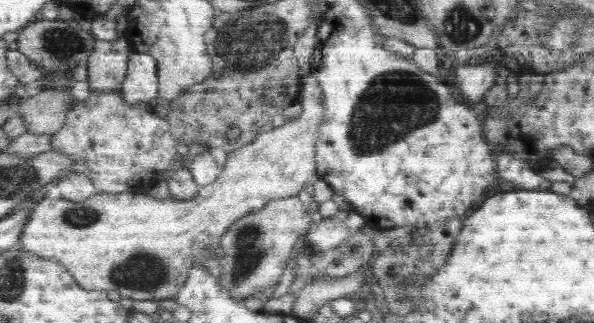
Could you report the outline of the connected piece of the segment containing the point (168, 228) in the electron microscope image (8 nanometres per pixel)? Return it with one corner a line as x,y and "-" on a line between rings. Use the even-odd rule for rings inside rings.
312,72
304,78
302,84
302,91
300,93
300,102
302,104
302,112
295,118
291,118
286,121
284,125
280,127
270,127
264,132
258,134
254,141
250,142
250,145
245,145
241,149
236,149
230,153
226,163
222,166
222,171
219,177
216,177
214,183
206,185
206,187
200,187
198,195
188,199
188,201
176,201
171,197
163,200
156,200
152,198
144,191
130,191
122,192
117,194
109,194
106,192
97,192
88,199
82,201
70,201
64,198
51,199
47,195
42,197
40,201
31,209
30,215
22,228
22,233
19,235
19,244
24,252
31,253
40,259
54,259
58,263
62,263
70,275
74,277
74,281
78,283
82,289
86,291
92,291
92,289
98,289
98,291
117,291
121,298
130,298
133,301
147,301
147,300
170,300
174,299
178,295
178,290
182,289
182,286
186,283
188,274
190,273
191,267
195,264
202,264
208,272
214,277
219,278
222,271
220,259
213,258
210,254
210,250
207,250
207,245
212,245
213,248
220,248
220,238
222,234
232,225
238,218
244,217
247,213
260,209
263,205
266,205
272,200
281,200
287,197
297,196
304,183
311,183
314,185
318,181
319,177
317,174
317,167
315,162
315,148
316,141
318,139
318,127
322,125
324,121
324,102
322,97
322,90
319,87
319,82
315,80

